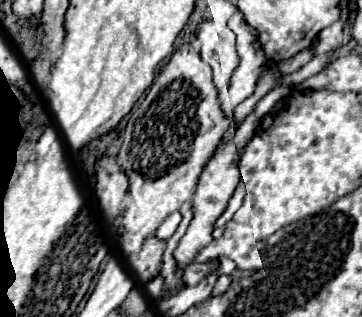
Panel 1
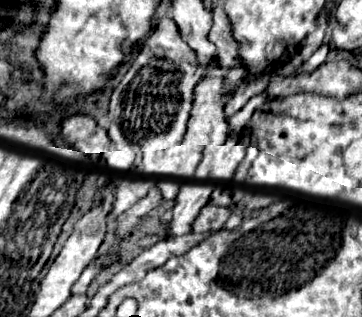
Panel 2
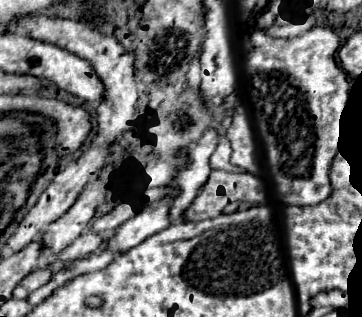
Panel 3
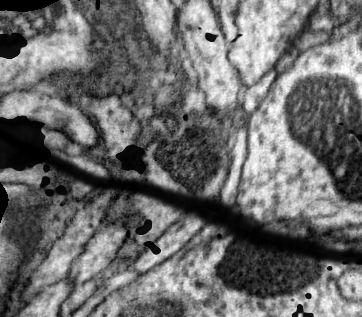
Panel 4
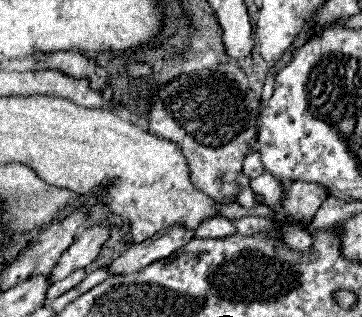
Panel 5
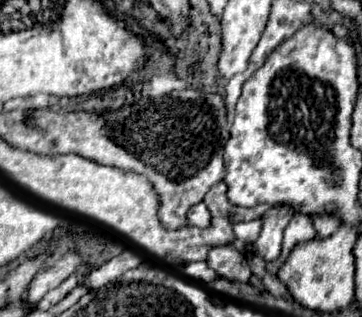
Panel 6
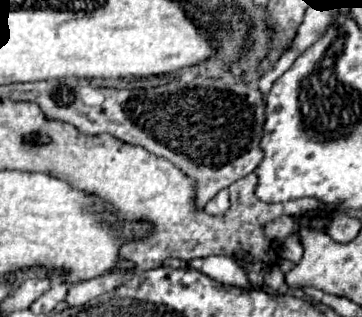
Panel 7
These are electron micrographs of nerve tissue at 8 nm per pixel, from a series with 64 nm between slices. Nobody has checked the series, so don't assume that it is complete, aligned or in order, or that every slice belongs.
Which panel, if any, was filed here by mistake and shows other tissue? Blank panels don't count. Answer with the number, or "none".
none

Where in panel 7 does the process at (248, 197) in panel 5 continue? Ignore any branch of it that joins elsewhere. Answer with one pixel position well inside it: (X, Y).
(218, 205)

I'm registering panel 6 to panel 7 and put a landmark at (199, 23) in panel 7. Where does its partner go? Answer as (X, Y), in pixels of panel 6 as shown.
(159, 31)

